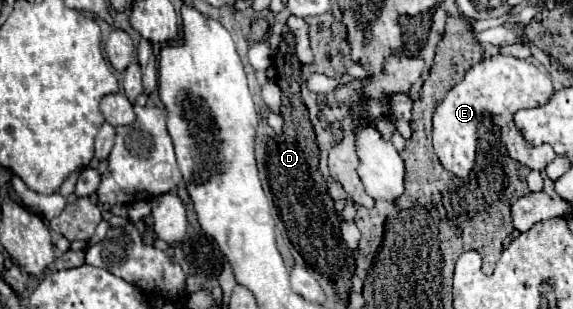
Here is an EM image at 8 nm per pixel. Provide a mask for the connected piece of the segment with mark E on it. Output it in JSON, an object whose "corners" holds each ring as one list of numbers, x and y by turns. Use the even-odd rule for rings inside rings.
{"corners":[[490,56,470,68,460,84,456,84,448,96,438,104,434,112,434,128,432,128,432,146,434,152,440,160,440,164,452,172,454,176,468,176,474,168,476,152,478,152,478,140,480,140,480,128,484,124,492,124,500,128,502,132,502,144,506,148,506,154,512,160,518,160,520,164,528,166,530,170,544,170,546,164,554,160,554,150,552,146,530,146,520,132,516,130,512,122,512,114,518,108,530,108,530,106,540,106,546,104,548,98,552,96,554,86,550,78,538,70,534,64,526,60,518,60,512,56]]}

